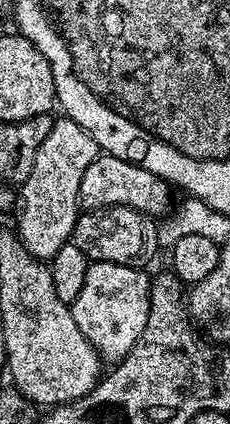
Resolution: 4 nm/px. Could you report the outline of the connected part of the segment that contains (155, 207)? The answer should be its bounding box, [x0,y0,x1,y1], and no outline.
[79,154,172,218]

